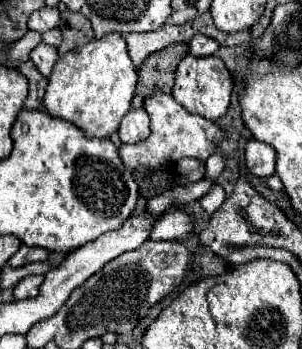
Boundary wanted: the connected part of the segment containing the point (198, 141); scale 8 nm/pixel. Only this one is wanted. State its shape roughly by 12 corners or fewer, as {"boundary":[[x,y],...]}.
{"boundary":[[173,95],[145,101],[151,135],[123,145],[129,171],[205,161],[225,129],[189,113]]}

